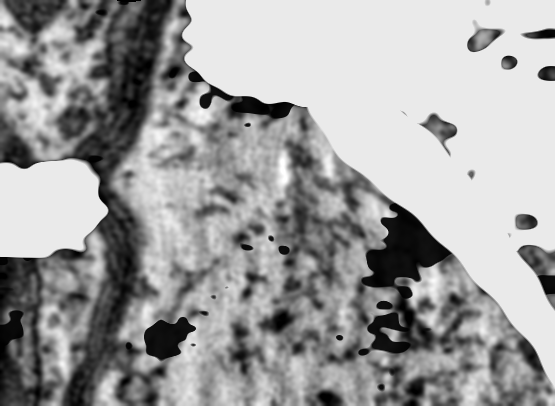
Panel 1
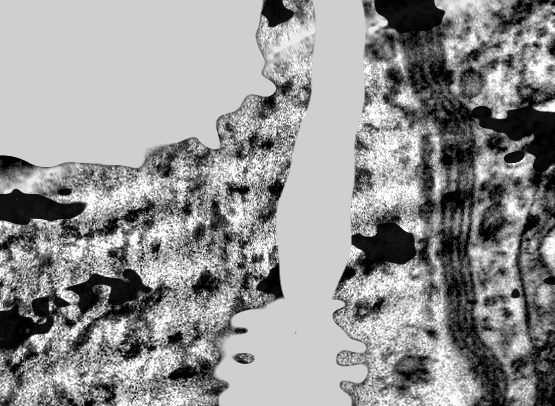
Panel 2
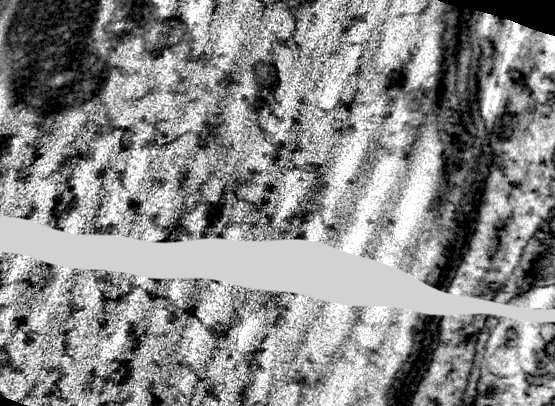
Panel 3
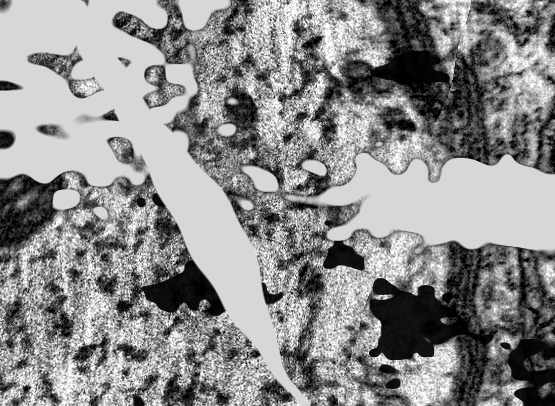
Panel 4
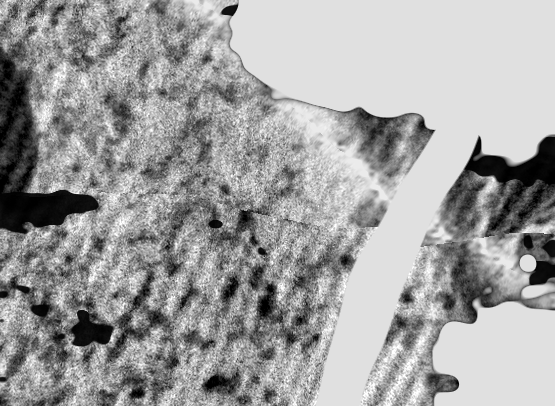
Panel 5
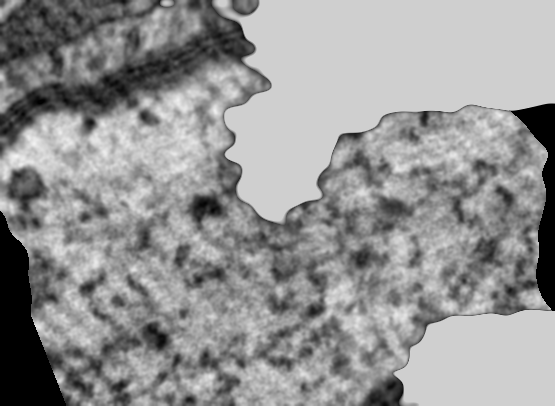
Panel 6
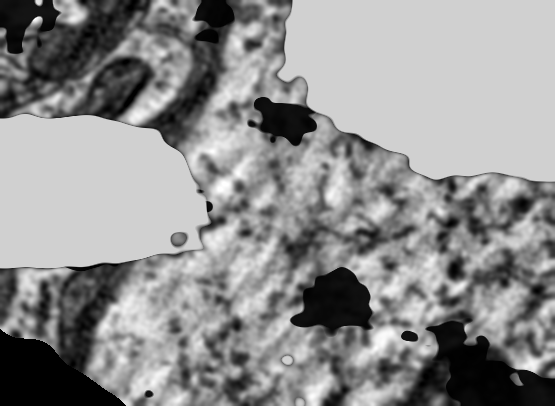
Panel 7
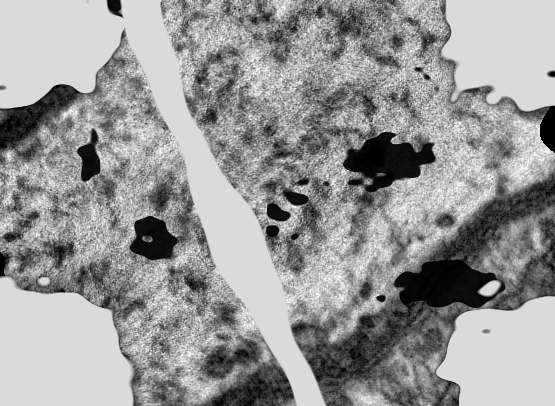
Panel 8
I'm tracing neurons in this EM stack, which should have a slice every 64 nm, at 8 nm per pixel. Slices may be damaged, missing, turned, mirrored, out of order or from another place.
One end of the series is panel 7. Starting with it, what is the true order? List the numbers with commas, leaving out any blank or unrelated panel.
7, 1, 5, 2, 8, 6, 4, 3

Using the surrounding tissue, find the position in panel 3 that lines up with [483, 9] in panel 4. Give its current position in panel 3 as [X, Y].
[514, 79]

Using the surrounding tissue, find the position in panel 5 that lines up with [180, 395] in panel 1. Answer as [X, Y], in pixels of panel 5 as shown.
[411, 403]

